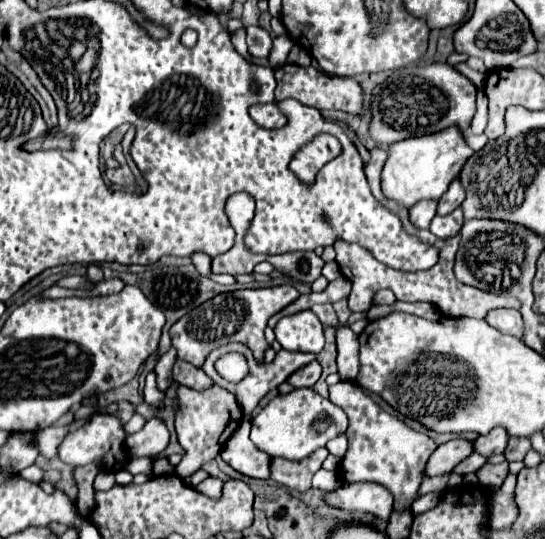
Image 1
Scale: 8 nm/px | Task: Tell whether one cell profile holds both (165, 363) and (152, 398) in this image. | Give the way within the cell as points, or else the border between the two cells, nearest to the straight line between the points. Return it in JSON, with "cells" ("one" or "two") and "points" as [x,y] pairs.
{"cells":"two","points":[[154,371],[156,373],[156,382],[158,390],[161,390],[164,393]]}

